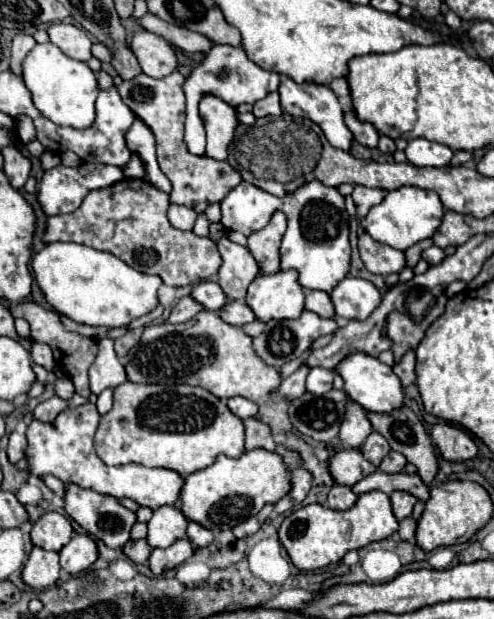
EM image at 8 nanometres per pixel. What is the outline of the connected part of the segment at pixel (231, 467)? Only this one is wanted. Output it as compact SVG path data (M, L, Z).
M253 449L253 451L243 453L237 459L219 455L213 465L205 467L205 469L193 473L193 475L187 475L185 487L181 491L179 507L181 507L181 511L185 513L187 519L197 521L199 525L203 525L203 527L207 527L211 531L223 531L225 527L233 529L237 523L243 523L245 519L257 515L267 503L275 505L281 497L289 495L289 491L291 491L291 475L289 475L289 469L287 469L283 457L279 453L275 453L275 451Z

